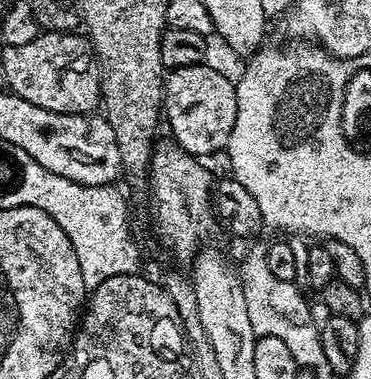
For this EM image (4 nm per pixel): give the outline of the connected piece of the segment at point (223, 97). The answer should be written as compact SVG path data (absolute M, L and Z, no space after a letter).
M210 64L189 66L179 70L169 71L164 82L164 118L170 121L170 130L174 133L173 141L184 152L195 156L214 154L226 150L226 142L230 139L232 128L236 124L236 86L229 82L218 70L213 70Z

